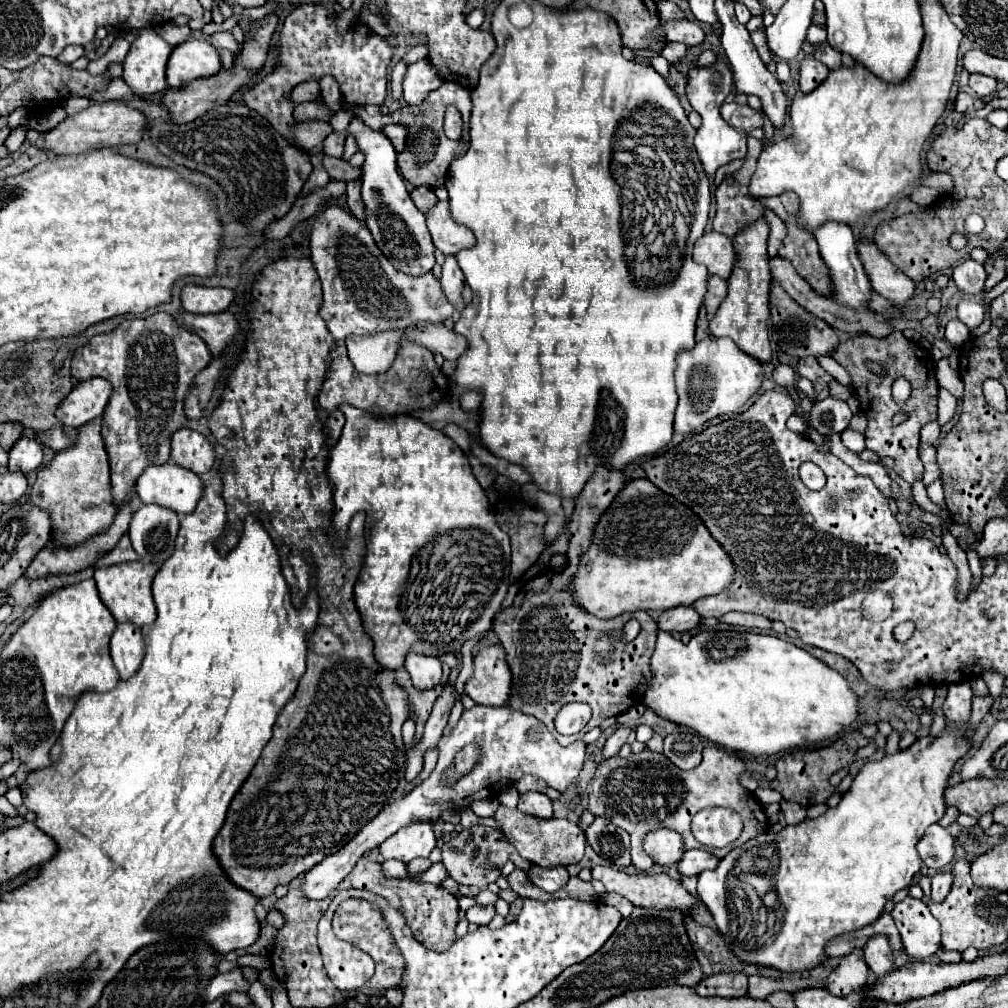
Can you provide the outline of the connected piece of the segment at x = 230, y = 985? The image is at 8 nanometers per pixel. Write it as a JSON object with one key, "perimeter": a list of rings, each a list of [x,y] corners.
{"perimeter":[[[239,969],[215,975],[207,985],[207,1001],[213,1001],[223,993],[233,993],[233,991],[249,991],[249,981],[245,981]]]}

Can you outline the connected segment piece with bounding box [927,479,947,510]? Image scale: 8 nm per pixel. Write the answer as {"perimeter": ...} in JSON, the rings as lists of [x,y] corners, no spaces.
{"perimeter":[[[937,479],[927,487],[927,495],[932,502],[940,506],[943,510],[947,510],[944,501],[943,485],[940,479]]]}

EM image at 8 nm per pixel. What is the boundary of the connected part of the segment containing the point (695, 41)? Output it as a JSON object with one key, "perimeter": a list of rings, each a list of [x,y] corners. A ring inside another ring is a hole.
{"perimeter":[[[675,19],[665,23],[665,39],[667,41],[679,41],[685,45],[701,45],[705,33],[699,29],[697,23],[691,23],[687,19]]]}

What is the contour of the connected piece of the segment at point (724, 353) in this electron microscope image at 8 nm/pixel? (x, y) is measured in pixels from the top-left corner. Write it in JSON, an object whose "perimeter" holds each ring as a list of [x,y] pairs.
{"perimeter":[[[705,337],[695,343],[693,349],[681,351],[677,355],[675,383],[679,393],[679,405],[675,413],[675,433],[689,435],[703,427],[705,421],[717,415],[737,413],[751,395],[755,395],[763,383],[763,365],[743,353],[731,339],[725,337]]]}

